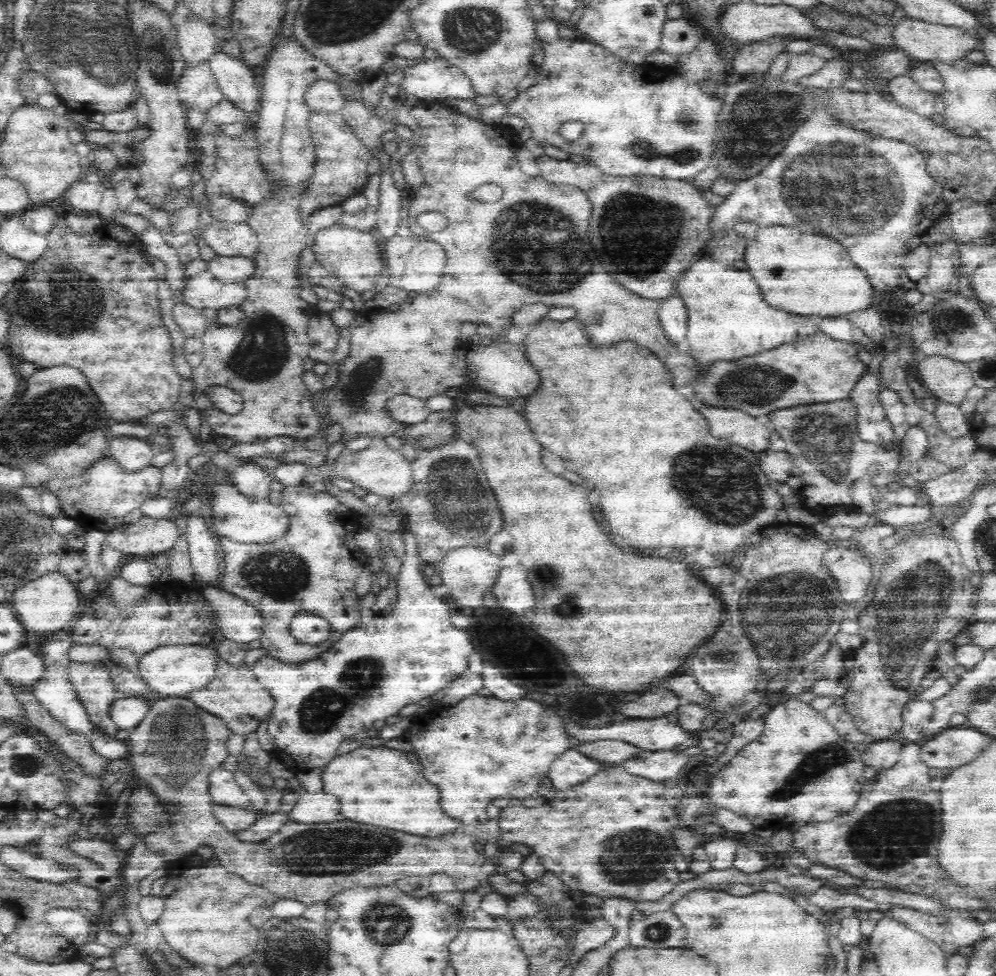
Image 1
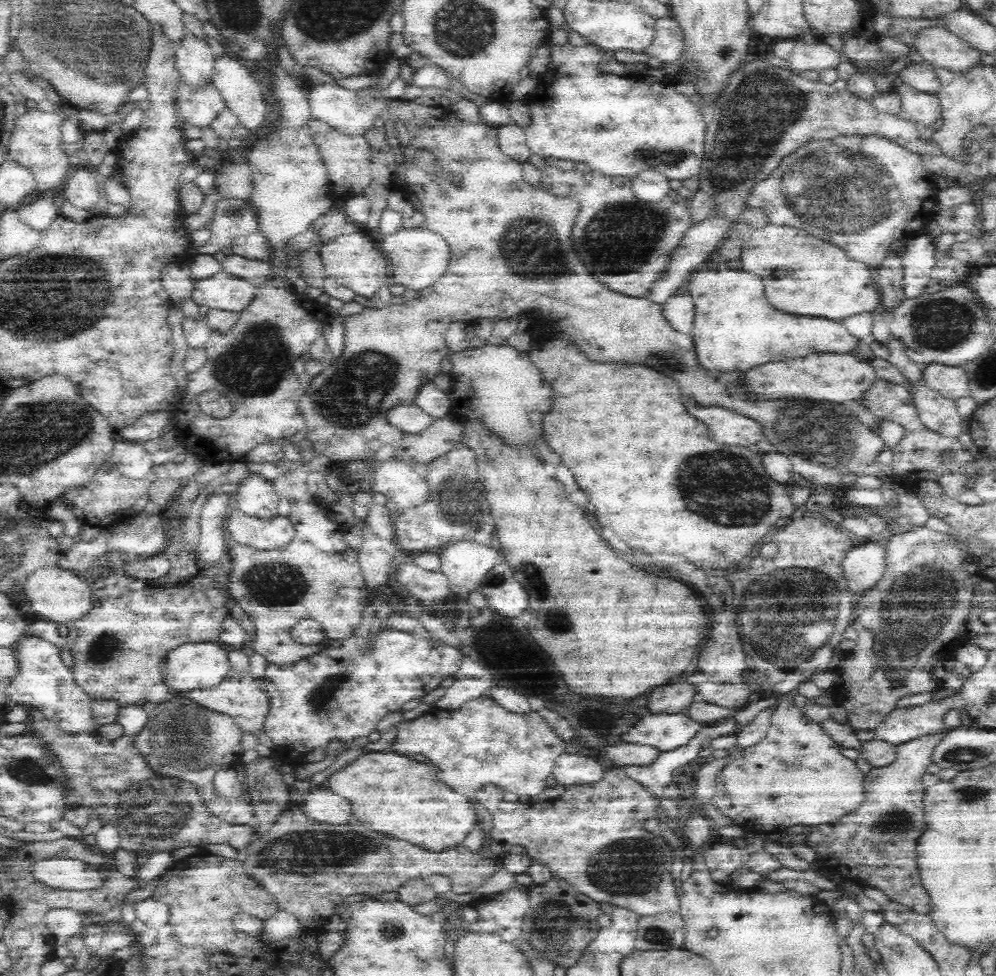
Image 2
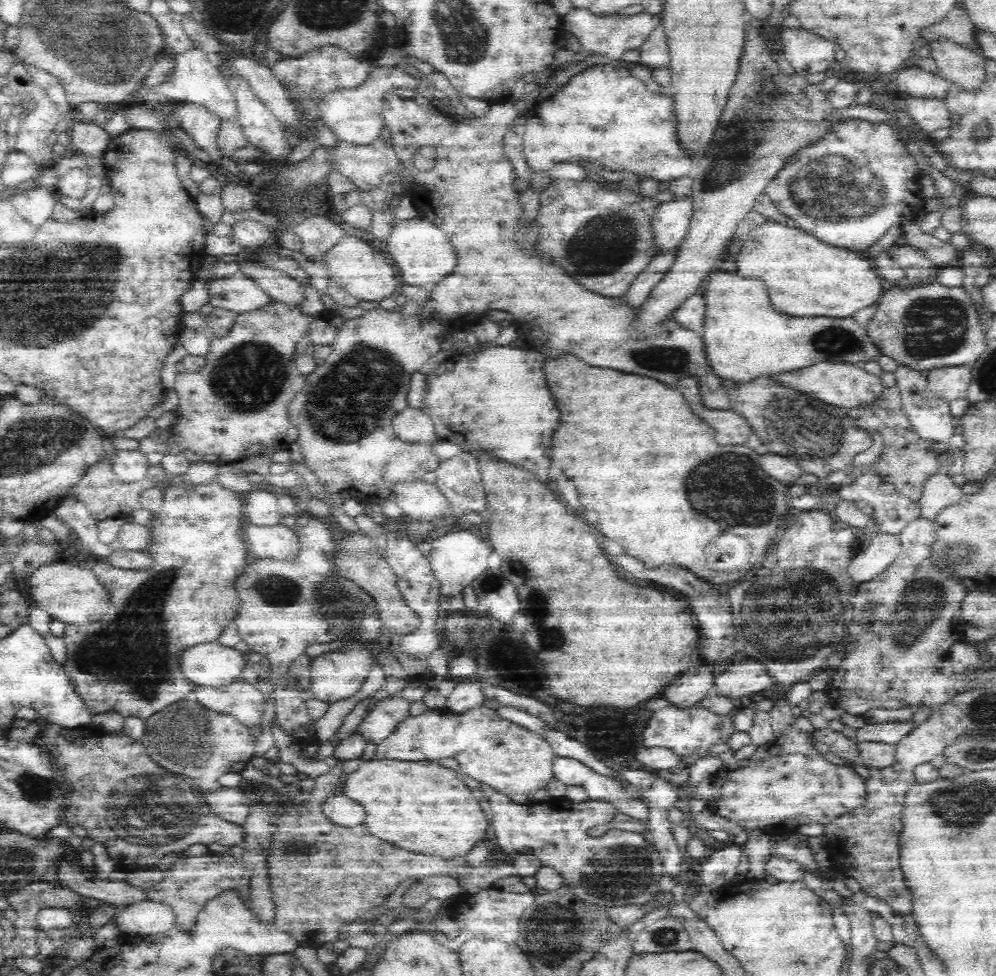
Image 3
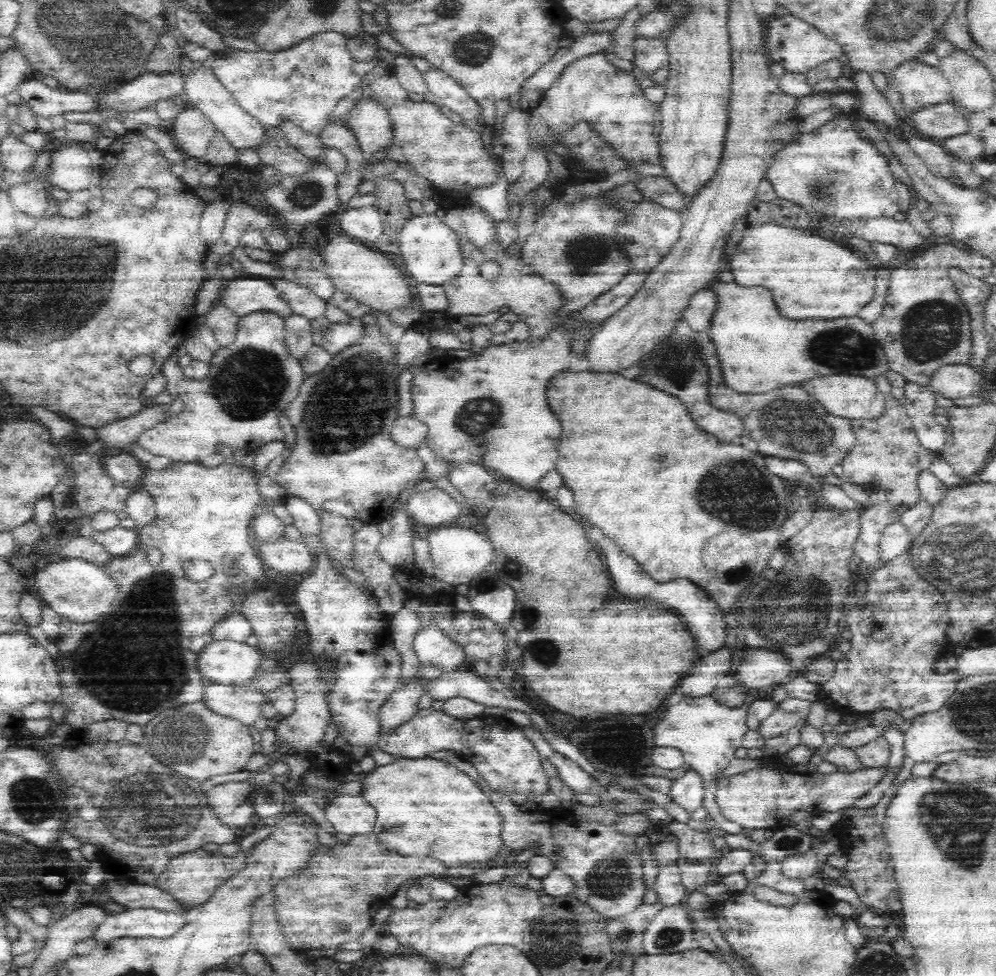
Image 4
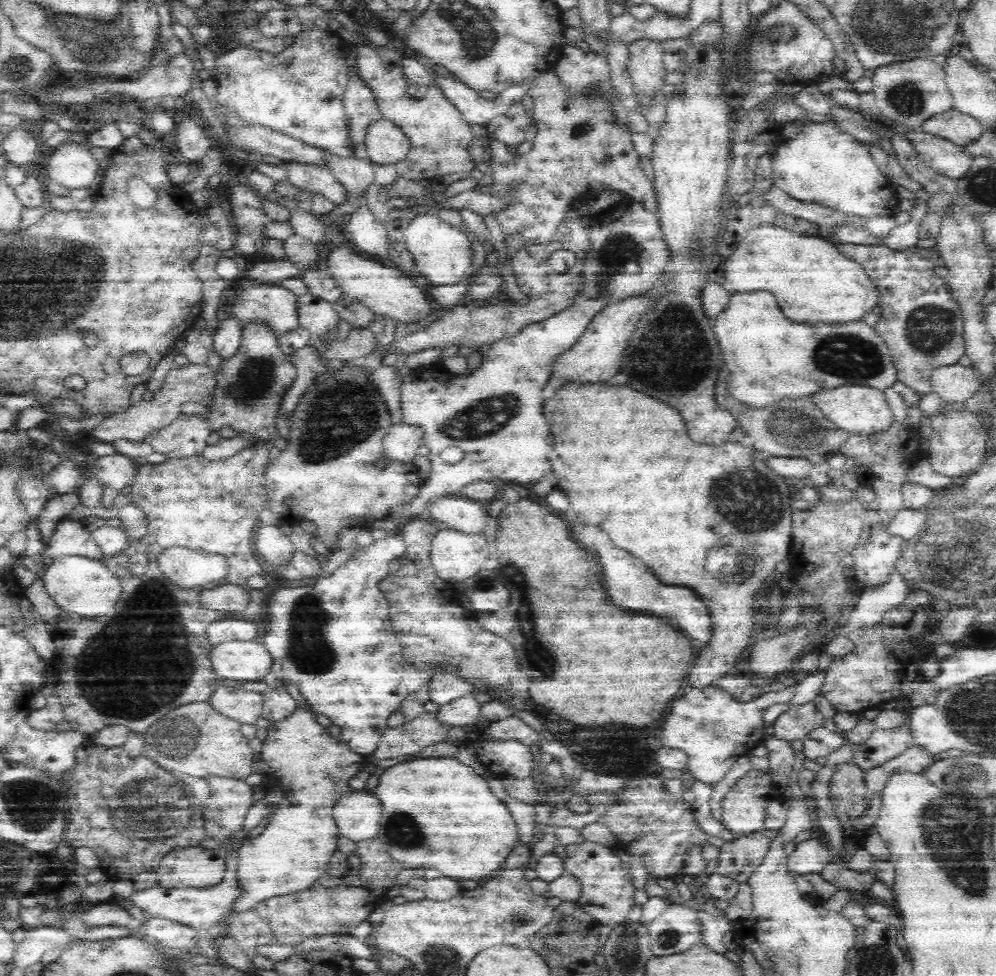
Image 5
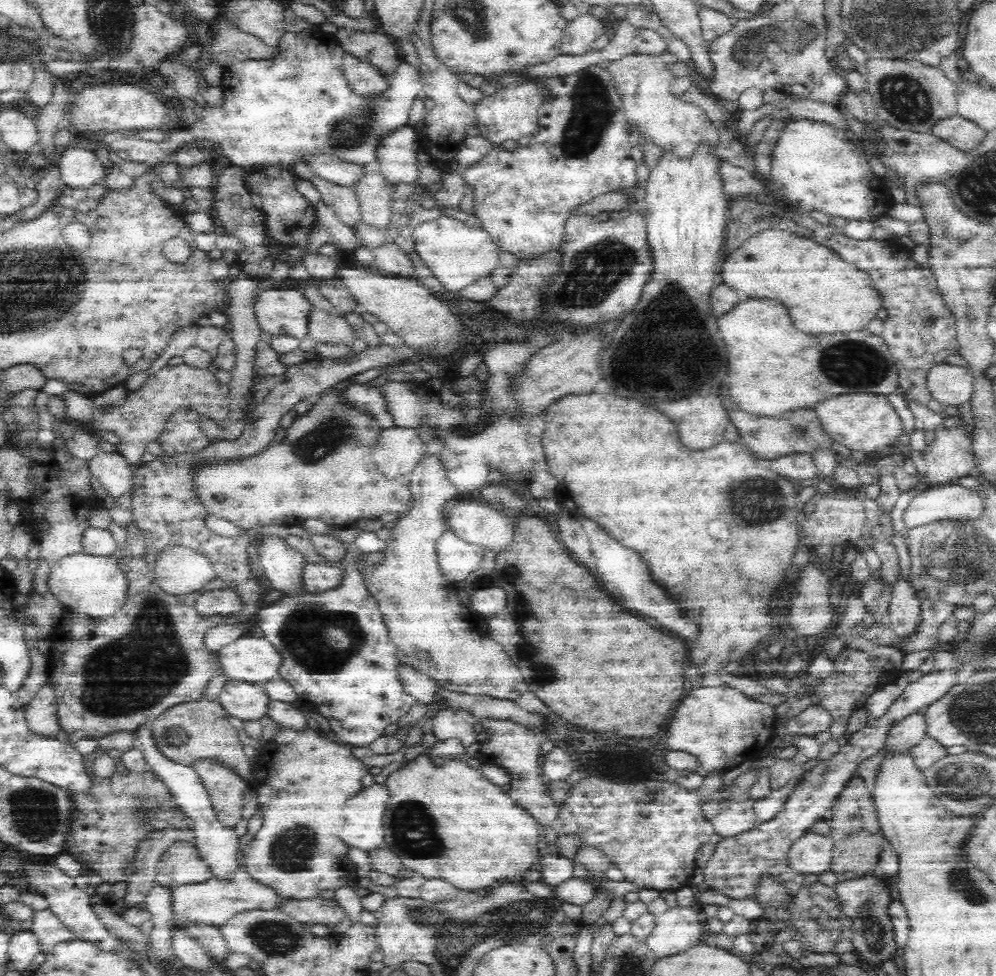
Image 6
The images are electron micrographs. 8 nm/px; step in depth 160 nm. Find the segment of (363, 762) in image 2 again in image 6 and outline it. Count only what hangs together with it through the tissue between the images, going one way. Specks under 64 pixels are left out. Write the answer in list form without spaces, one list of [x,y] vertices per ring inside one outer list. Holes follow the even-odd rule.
[[[420,754],[390,773],[384,787],[390,796],[383,819],[383,846],[398,856],[407,871],[420,873],[425,879],[441,878],[460,890],[473,891],[498,881],[512,881],[517,877],[520,880],[523,876],[514,876],[516,872],[538,866],[534,860],[539,862],[543,855],[539,824],[512,802],[507,791],[486,779],[480,769],[470,768],[462,761],[438,761],[430,754]]]

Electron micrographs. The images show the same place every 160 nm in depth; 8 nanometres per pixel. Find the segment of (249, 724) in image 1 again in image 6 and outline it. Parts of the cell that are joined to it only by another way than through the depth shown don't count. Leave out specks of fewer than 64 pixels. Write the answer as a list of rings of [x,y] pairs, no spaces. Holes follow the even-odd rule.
[[[229,679],[217,699],[229,716],[246,722],[266,716],[270,701],[262,685]]]

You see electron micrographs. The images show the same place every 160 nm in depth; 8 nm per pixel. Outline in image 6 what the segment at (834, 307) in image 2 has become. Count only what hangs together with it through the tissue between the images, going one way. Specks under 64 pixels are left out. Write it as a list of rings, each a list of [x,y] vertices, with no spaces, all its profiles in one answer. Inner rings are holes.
[[[770,228],[756,232],[728,255],[726,261],[721,264],[720,271],[724,278],[723,284],[733,288],[741,301],[744,298],[776,298],[786,306],[794,326],[810,334],[862,330],[880,310],[880,294],[872,288],[868,274],[838,258],[827,246],[816,244],[814,239],[809,237],[790,234],[788,230]]]

